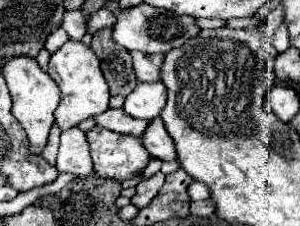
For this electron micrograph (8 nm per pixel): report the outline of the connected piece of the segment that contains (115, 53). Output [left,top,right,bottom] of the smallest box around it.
[90,28,138,96]

